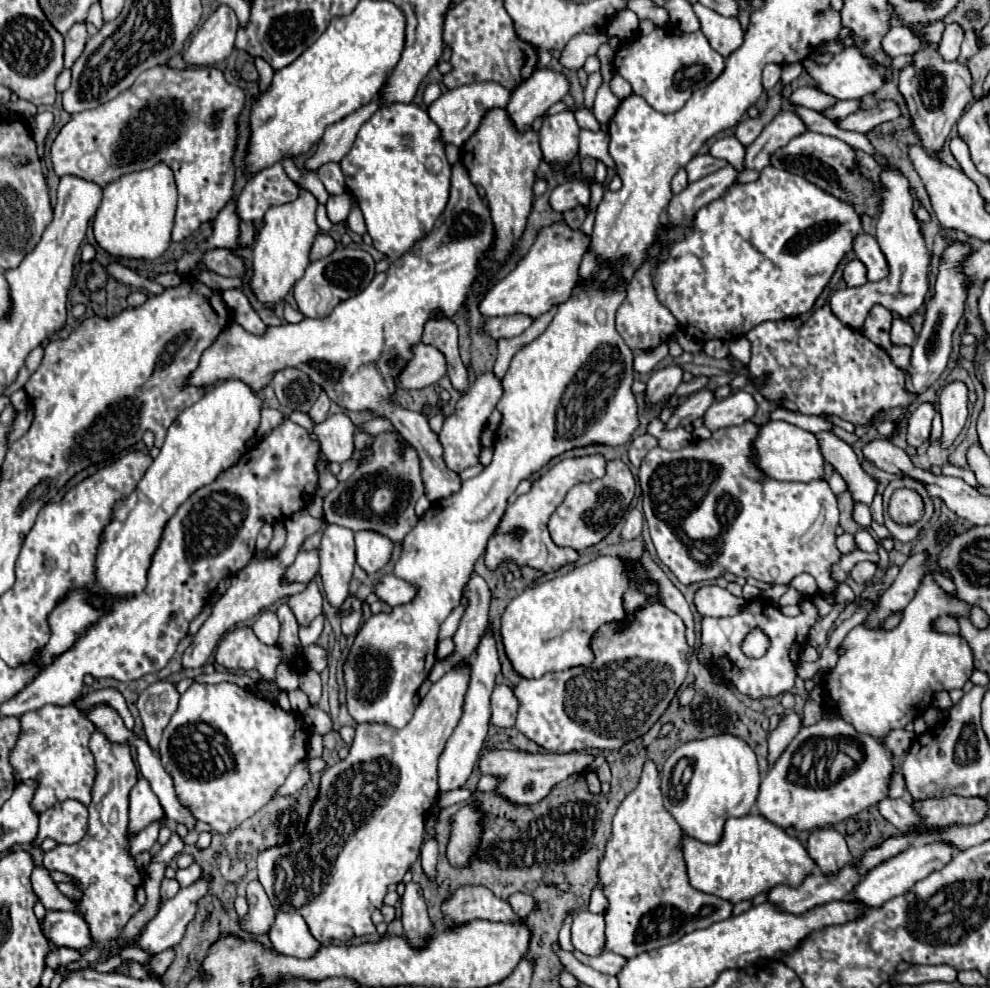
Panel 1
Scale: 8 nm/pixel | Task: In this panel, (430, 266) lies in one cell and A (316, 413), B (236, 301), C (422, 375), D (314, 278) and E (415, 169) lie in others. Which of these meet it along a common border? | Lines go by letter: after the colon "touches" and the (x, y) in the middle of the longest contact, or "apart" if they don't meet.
A: touches (327, 395)
B: touches (249, 330)
C: touches (404, 364)
D: touches (342, 301)
E: touches (435, 220)

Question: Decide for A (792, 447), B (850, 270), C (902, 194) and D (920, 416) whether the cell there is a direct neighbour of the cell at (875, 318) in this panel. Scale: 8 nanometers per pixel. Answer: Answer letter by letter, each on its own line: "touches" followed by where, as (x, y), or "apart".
A: apart
B: apart
C: touches (871, 308)
D: apart

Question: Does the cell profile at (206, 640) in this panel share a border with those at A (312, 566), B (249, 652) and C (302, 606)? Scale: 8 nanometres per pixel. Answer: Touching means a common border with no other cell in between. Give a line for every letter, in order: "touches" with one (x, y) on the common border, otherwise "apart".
A: touches (285, 570)
B: touches (225, 634)
C: touches (299, 592)

